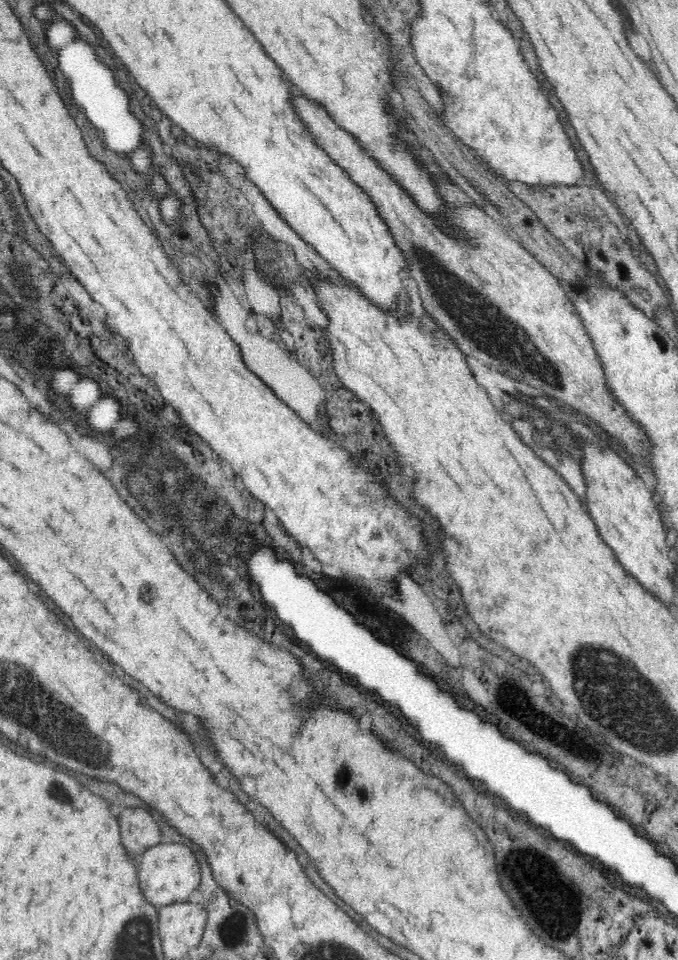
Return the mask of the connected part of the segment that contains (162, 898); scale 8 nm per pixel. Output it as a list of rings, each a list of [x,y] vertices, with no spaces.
[[[160,842],[137,857],[137,877],[143,897],[157,908],[186,899],[200,884],[200,867],[192,850],[180,843]]]

